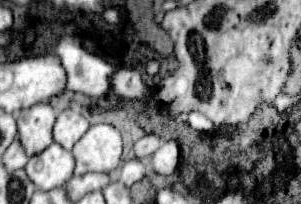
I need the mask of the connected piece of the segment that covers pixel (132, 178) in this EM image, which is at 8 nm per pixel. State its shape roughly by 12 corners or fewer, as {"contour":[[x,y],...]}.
{"contour":[[142,160],[124,162],[120,182],[130,188],[146,176]]}

